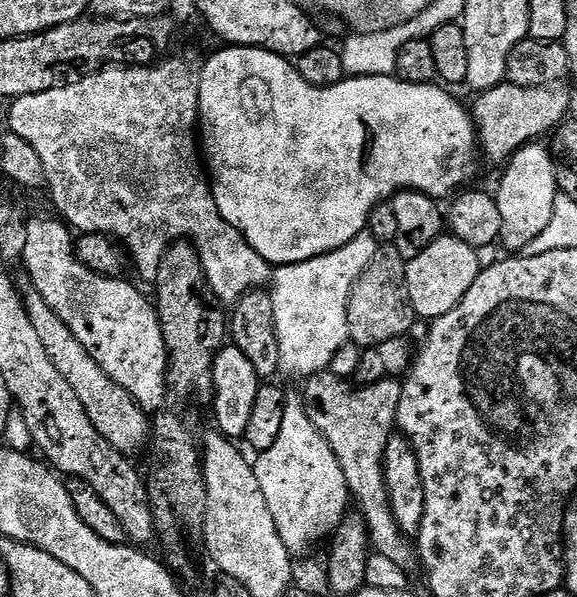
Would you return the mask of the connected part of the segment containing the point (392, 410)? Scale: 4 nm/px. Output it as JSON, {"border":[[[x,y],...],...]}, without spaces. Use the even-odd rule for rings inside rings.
{"border":[[[322,370],[319,374],[311,374],[301,386],[302,407],[308,412],[308,420],[312,420],[324,440],[328,440],[332,452],[336,452],[336,460],[340,460],[340,469],[344,471],[353,505],[360,511],[370,530],[373,553],[388,556],[396,568],[407,572],[417,571],[420,559],[415,543],[400,528],[390,508],[384,480],[384,452],[388,440],[396,433],[401,381],[385,378],[371,386],[364,386],[351,384],[329,370]]]}

